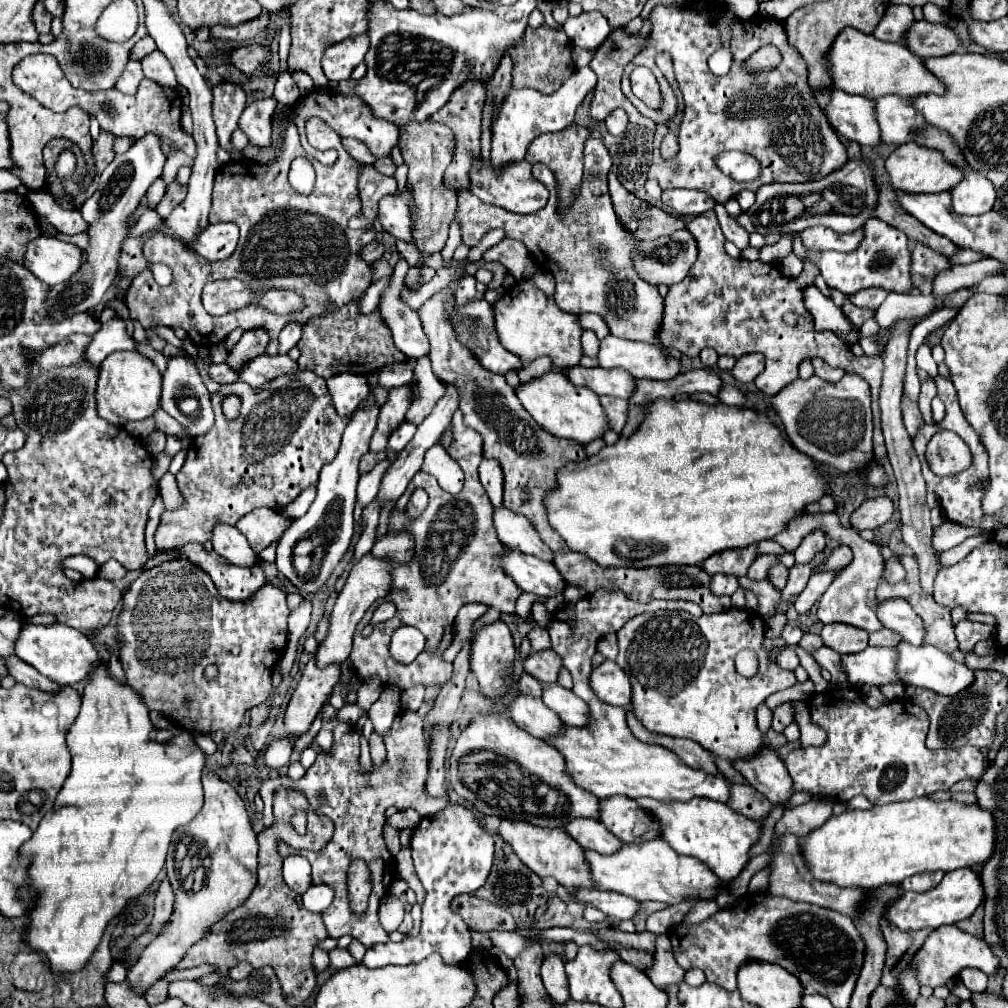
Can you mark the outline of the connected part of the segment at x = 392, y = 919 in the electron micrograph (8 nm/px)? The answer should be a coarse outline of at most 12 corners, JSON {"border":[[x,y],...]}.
{"border":[[397,897],[379,905],[379,923],[387,933],[399,929],[405,913]]}

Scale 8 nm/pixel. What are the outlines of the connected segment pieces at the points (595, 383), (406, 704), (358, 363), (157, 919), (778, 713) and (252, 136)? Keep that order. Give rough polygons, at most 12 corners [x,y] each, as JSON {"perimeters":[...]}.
{"perimeters":[[[565,367],[573,385],[629,399],[635,379],[623,369]],[[421,685],[401,693],[401,709],[417,711],[423,703]],[[359,299],[311,317],[299,367],[329,379],[407,359]],[[165,877],[155,895],[155,917],[149,927],[159,925],[173,913],[171,883]],[[783,703],[773,711],[773,729],[783,729],[793,721],[791,703]],[[273,107],[243,111],[239,127],[253,145],[271,145]]]}

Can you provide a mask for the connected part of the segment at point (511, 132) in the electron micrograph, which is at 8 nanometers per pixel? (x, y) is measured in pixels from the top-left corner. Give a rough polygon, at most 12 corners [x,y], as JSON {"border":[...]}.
{"border":[[579,67],[555,93],[511,87],[491,125],[491,161],[521,161],[543,133],[573,125],[595,89]]}

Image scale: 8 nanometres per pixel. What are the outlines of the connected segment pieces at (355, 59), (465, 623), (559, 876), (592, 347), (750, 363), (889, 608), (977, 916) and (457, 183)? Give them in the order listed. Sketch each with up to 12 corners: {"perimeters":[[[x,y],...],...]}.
{"perimeters":[[[367,33],[331,45],[323,57],[329,81],[349,79],[367,53]],[[467,603],[455,619],[455,639],[445,651],[453,661],[473,635],[473,623],[487,611],[483,603]],[[503,819],[497,833],[541,879],[589,885],[581,847],[563,829]],[[583,331],[583,353],[597,357],[599,339],[593,331]],[[747,353],[737,359],[733,377],[751,383],[765,359],[761,353]],[[877,599],[877,619],[920,646],[923,619],[897,599]],[[983,905],[955,925],[965,933],[983,937]],[[459,85],[429,117],[455,133],[445,183],[469,189],[471,157],[479,157],[485,85]]]}

